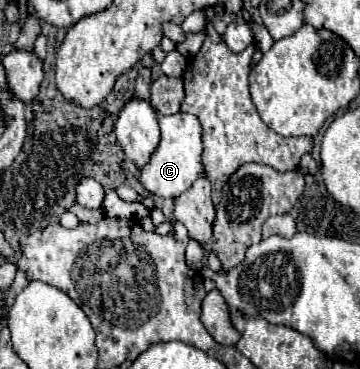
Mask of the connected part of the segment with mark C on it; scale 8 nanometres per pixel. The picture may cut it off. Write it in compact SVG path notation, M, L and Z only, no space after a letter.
M169 114L169 116L159 116L159 128L161 128L161 142L157 150L153 152L149 164L141 172L141 184L155 196L159 198L177 198L181 196L203 172L201 164L201 152L203 152L203 130L201 122L195 114Z

